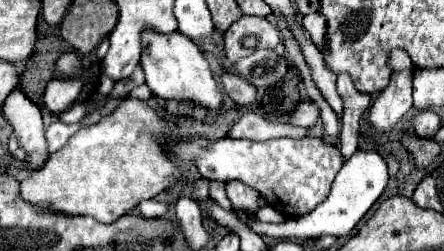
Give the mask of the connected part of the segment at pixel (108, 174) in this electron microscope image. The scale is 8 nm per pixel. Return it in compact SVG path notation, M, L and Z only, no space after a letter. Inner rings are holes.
M124 100L98 124L78 130L40 170L20 180L20 196L32 206L52 212L114 222L138 202L156 198L178 184L180 172L158 142L158 136L168 136L172 130L146 102Z

